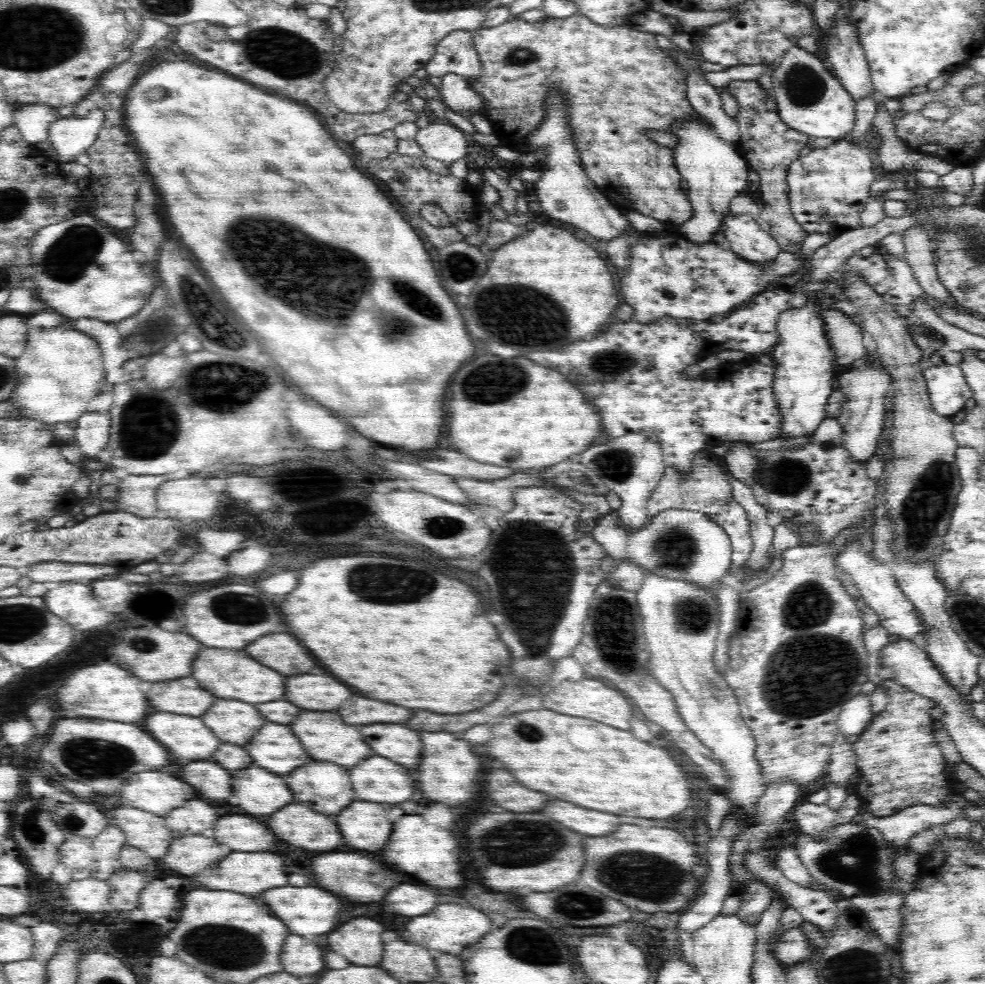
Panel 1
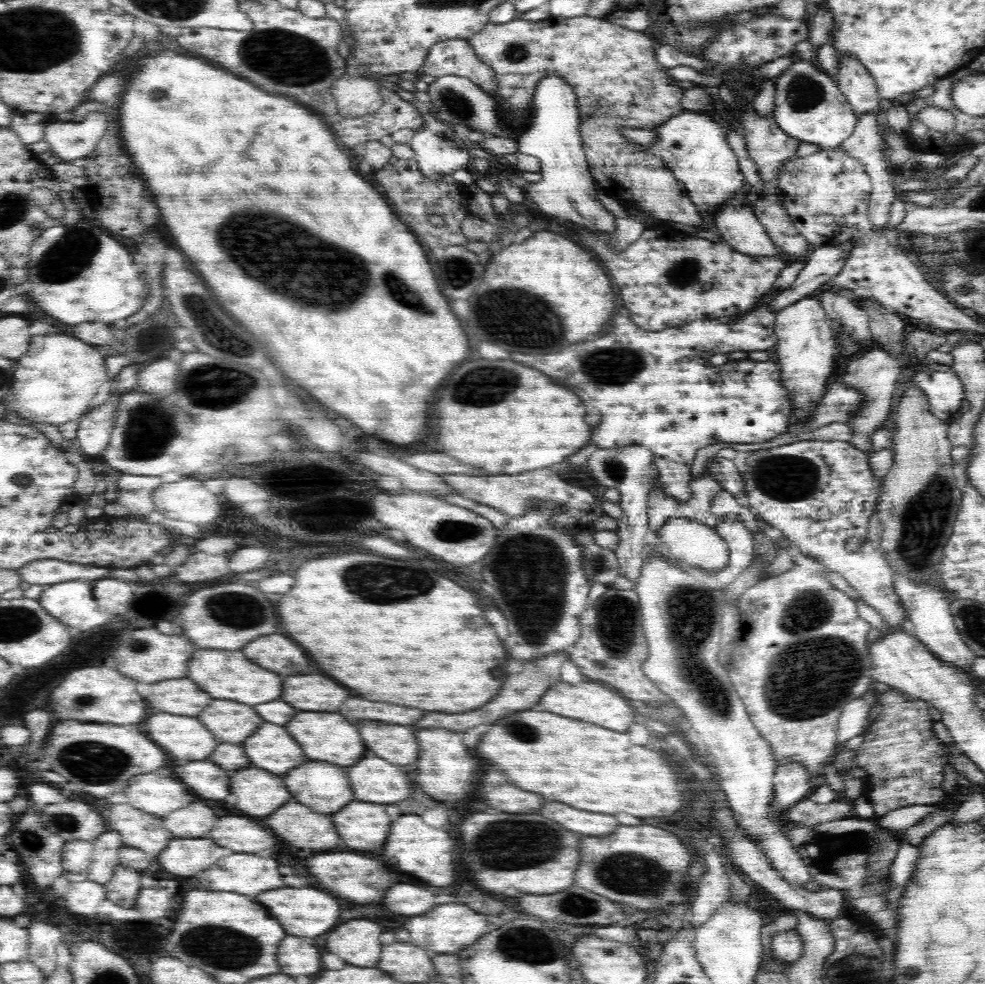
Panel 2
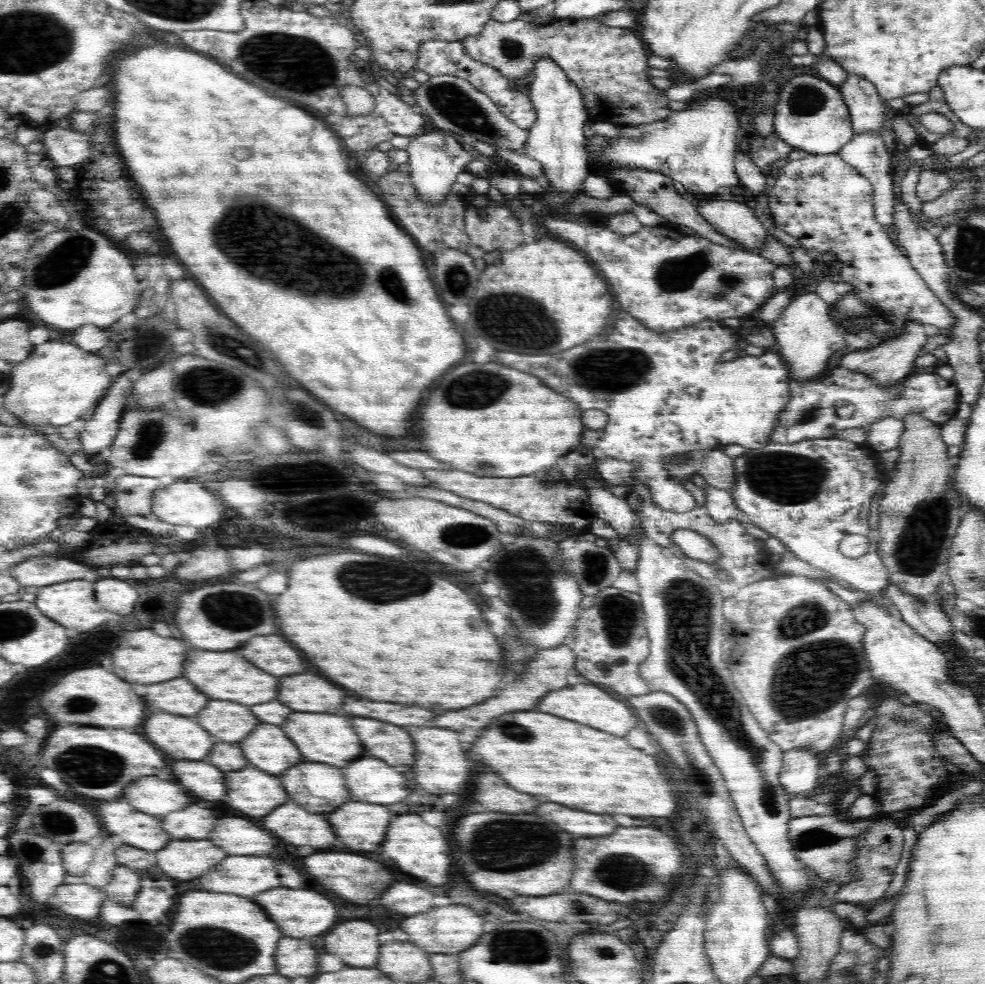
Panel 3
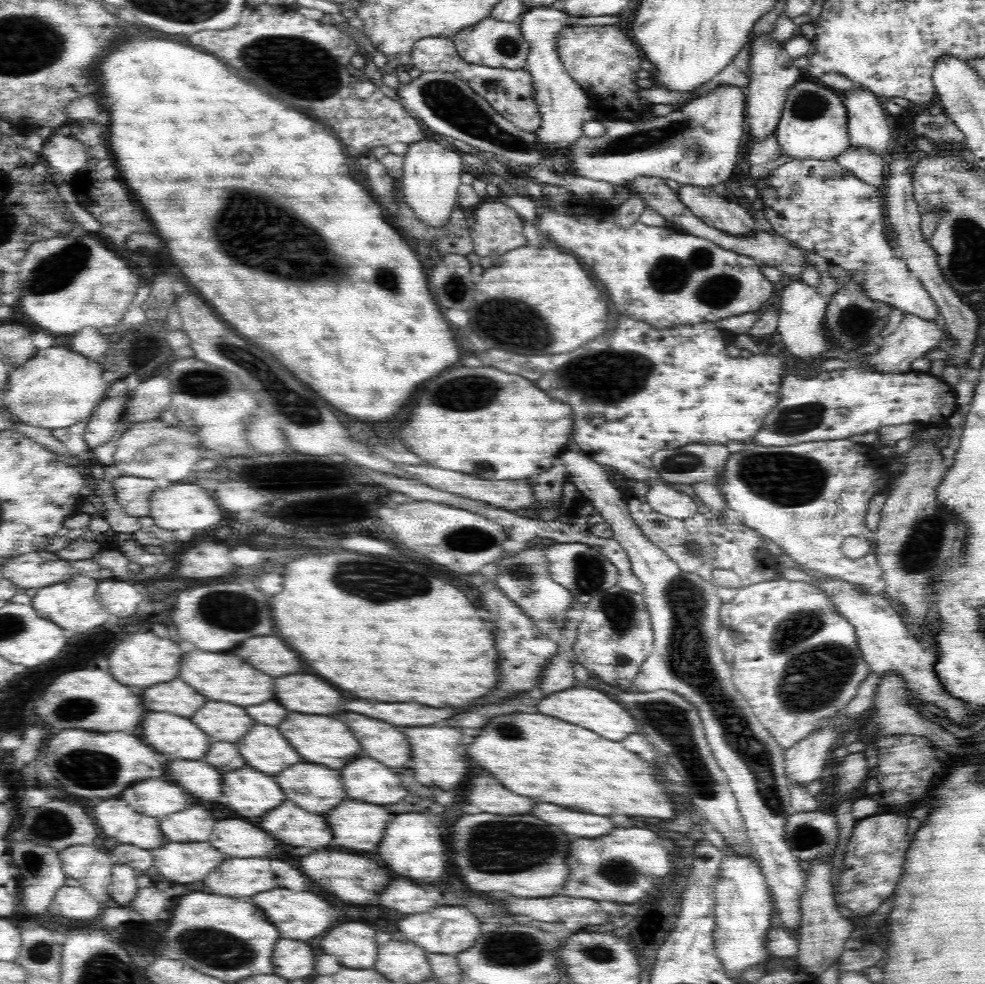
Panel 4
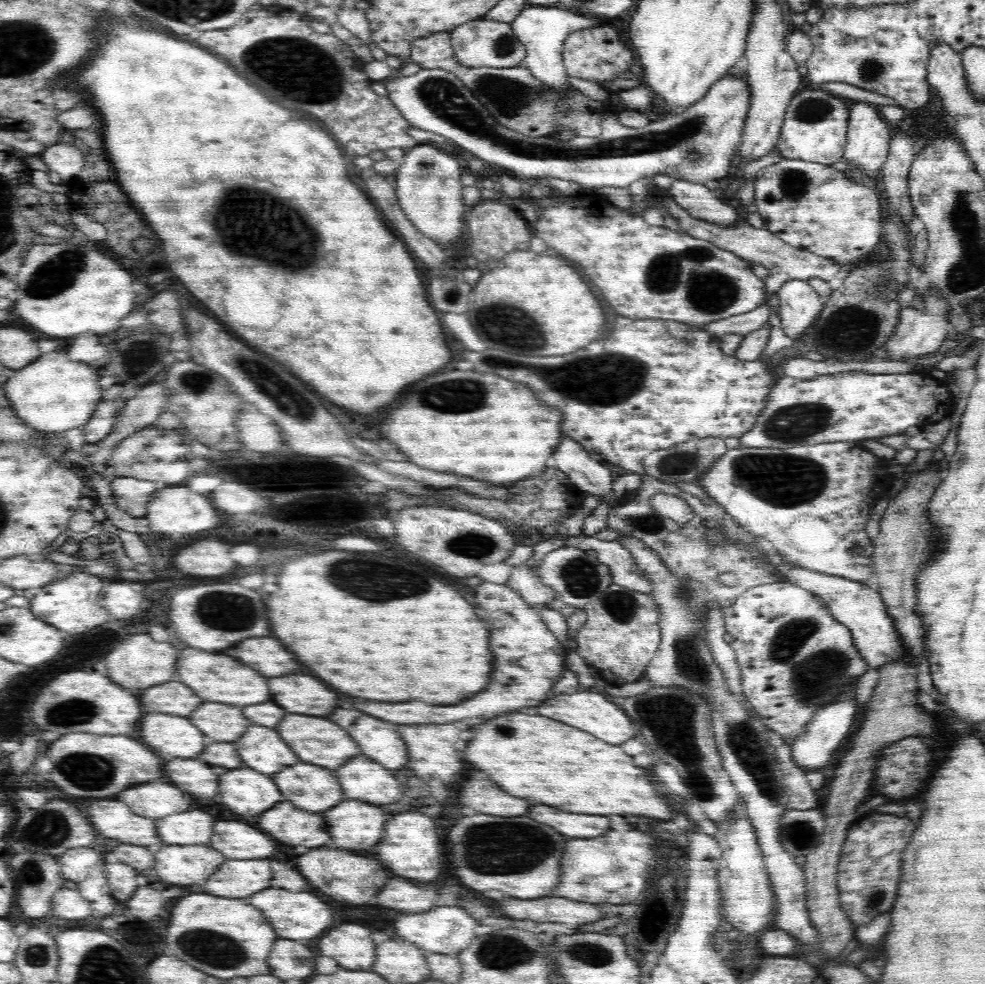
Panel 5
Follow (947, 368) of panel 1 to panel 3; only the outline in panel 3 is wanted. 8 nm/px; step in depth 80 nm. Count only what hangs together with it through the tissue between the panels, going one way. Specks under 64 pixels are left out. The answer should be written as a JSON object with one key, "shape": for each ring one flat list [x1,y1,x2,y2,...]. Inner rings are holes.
{"shape":[[839,367,818,381,802,383,794,378,789,380,789,401,778,413,777,425,769,434,770,441,790,445,816,438,833,438,838,430,868,429,884,418,903,420,908,414,921,414,922,418,945,426,955,418,960,403,954,380,945,380,937,373,926,374,918,370,904,380,901,388,899,382,891,387,882,387,866,374],[846,404,854,406,854,412,848,418,838,414,838,408,844,408]]}

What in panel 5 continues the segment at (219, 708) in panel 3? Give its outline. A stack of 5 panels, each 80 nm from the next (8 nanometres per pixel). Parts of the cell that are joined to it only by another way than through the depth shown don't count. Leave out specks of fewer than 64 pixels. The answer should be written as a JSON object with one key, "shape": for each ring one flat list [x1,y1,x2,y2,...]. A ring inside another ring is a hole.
{"shape":[[204,702,188,718,216,742,232,742,240,738,250,726,250,720,242,714,242,708,218,702]]}

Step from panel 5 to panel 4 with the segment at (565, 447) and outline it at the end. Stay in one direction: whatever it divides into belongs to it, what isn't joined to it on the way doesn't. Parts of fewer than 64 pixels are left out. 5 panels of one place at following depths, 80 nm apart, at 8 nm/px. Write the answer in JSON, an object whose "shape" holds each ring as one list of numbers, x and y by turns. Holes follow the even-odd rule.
{"shape":[[572,443,558,457,565,467,565,475,591,502,595,512,600,512,607,520,614,540,622,545,630,559,633,573,644,583,642,596,650,611,654,644,652,654,642,664,632,689,636,692,674,691,696,706,704,723,708,745,728,777,749,839,760,858,774,907,778,908,779,926,796,933,802,927,800,900,805,891,806,873,784,838,786,820,790,814,795,814,790,805,790,788,786,778,787,749,774,740,752,712,748,701,733,683,730,663,722,659,717,636,722,626,719,614,724,602,718,598,714,585,696,573,680,570,665,551,640,532,629,513,627,493,610,482,609,470,602,468,601,464]]}

